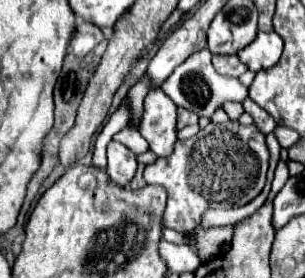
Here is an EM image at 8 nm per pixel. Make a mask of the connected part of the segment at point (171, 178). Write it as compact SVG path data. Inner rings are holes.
M239 121L209 123L197 135L177 141L169 157L157 159L145 167L145 181L167 189L167 209L163 225L181 233L189 233L201 225L205 209L215 203L229 203L241 207L253 201L263 185L269 167L269 149L265 135L255 125L241 125Z

